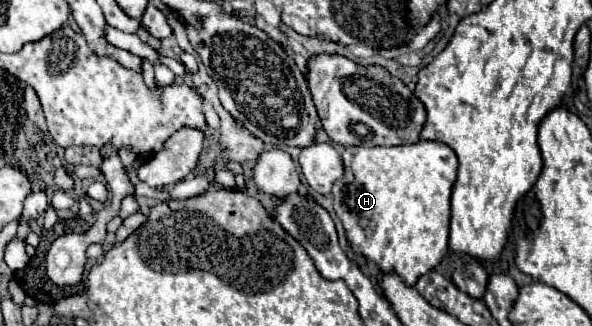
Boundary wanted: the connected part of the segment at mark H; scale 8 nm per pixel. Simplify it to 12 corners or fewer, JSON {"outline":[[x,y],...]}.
{"outline":[[345,147],[355,253],[413,287],[447,255],[457,155]]}

